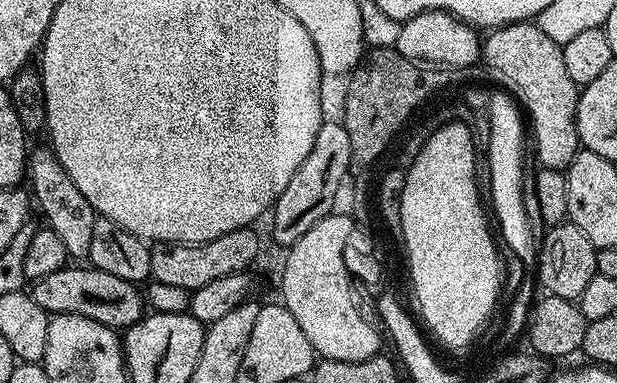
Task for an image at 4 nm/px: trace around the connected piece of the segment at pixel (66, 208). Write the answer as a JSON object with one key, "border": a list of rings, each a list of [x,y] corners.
{"border":[[[43,145],[29,152],[28,183],[29,179],[31,187],[29,190],[32,192],[33,202],[37,210],[38,207],[42,210],[42,215],[46,218],[45,226],[54,231],[56,237],[60,237],[67,256],[74,261],[89,260],[96,212],[94,206],[80,193],[80,189],[72,185],[72,179],[60,165],[53,147]]]}

